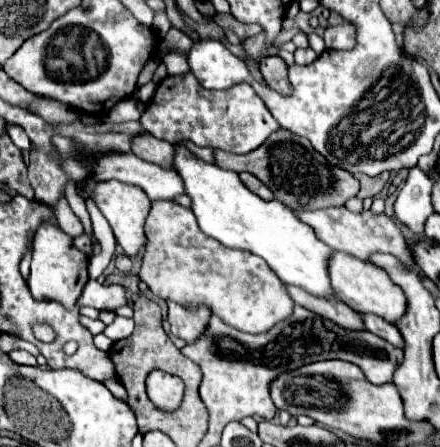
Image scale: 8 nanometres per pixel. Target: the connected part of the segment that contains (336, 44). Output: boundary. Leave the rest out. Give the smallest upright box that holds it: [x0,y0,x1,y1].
[325,22,357,50]

